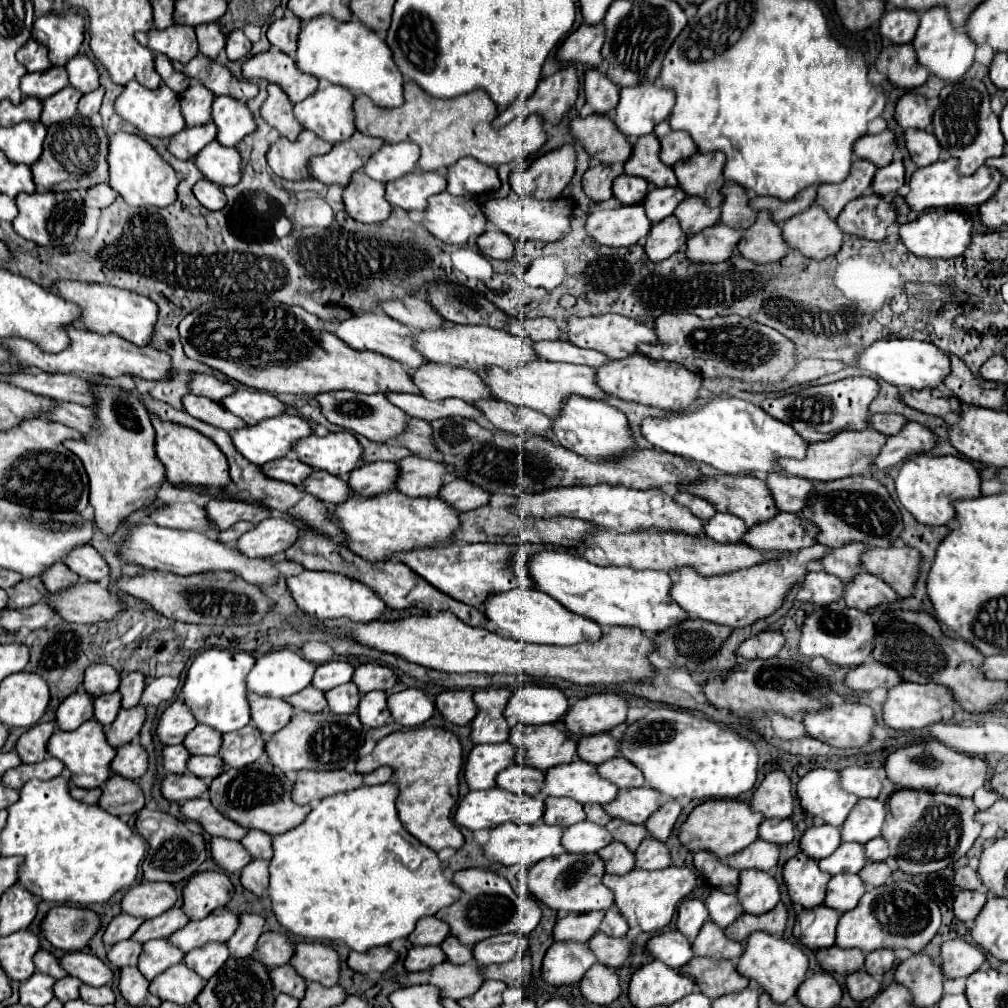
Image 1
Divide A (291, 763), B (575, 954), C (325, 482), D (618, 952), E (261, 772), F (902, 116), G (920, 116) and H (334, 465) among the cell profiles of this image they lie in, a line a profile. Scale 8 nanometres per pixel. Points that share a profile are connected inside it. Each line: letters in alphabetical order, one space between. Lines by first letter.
A
B
C
D
E
F G
H

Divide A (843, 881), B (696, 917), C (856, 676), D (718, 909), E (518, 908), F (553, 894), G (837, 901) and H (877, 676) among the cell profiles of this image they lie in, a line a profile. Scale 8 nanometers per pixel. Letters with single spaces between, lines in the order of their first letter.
A G
B
C H
D
E
F

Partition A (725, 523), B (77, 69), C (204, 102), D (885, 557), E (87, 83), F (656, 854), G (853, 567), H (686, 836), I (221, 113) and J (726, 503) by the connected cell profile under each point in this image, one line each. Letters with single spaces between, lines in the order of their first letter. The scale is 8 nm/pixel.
A
B E
C
D
F
G
H
I
J

